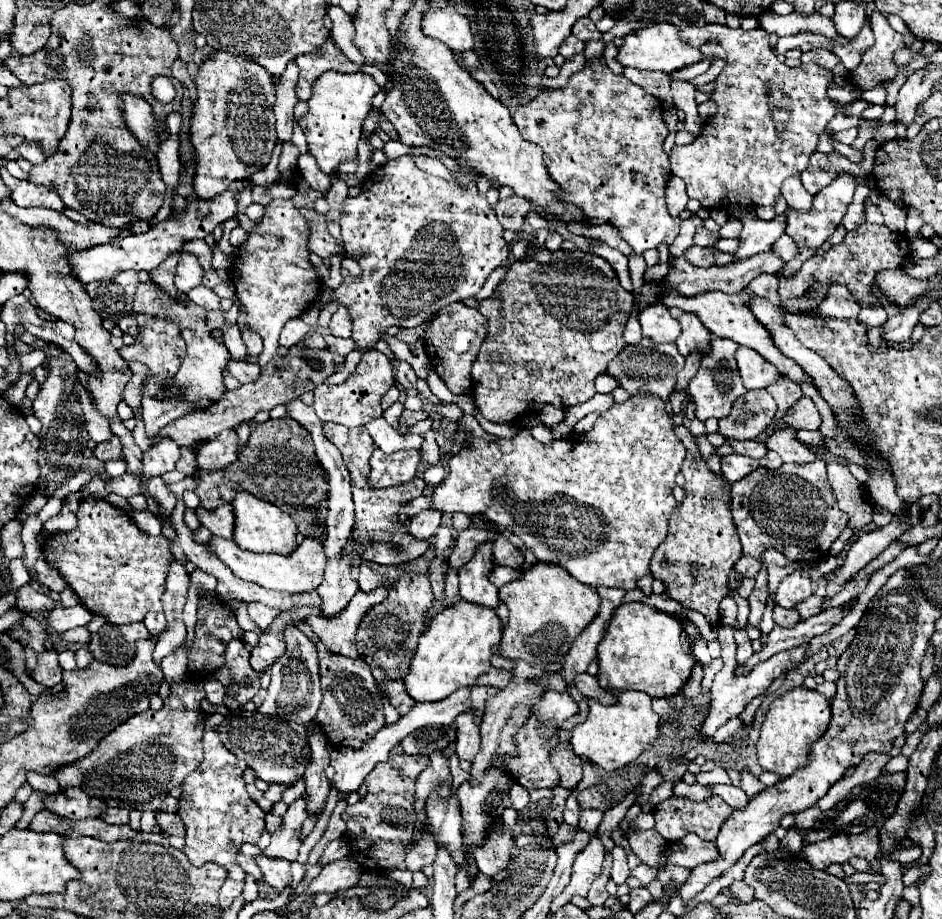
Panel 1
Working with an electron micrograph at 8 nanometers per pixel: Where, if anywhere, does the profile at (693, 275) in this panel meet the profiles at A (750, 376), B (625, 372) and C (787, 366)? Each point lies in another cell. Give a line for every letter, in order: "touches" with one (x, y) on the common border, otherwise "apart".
A: apart
B: touches (633, 343)
C: touches (714, 290)

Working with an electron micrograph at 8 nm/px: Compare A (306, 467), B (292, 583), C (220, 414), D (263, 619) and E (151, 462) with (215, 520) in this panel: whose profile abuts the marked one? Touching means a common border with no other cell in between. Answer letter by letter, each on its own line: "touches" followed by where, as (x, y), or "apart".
A: touches (222, 505)
B: touches (222, 537)
C: apart
D: apart
E: apart

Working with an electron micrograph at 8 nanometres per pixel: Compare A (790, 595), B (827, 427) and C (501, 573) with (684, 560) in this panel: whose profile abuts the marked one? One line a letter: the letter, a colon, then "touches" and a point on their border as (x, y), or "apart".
A: apart
B: apart
C: apart

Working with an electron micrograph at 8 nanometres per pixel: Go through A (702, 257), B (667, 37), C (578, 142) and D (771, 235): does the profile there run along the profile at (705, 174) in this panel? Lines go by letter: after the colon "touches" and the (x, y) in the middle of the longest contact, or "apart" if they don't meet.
A: apart
B: touches (686, 41)
C: touches (670, 164)
D: touches (741, 205)

